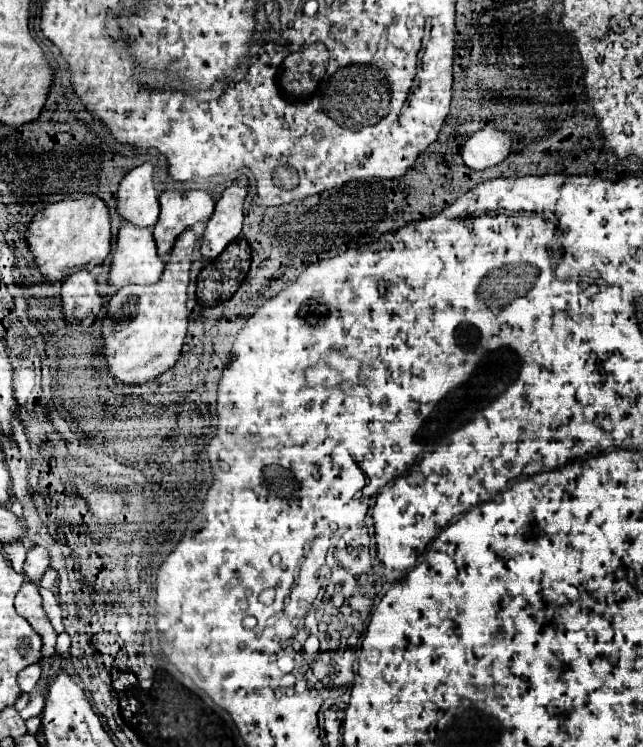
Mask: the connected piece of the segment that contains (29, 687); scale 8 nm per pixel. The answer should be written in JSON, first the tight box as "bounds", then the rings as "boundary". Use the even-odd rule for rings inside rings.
{"bounds":[18,662,40,692],"boundary":[[[40,662],[38,664],[32,664],[32,666],[26,666],[18,674],[18,684],[20,684],[22,692],[32,692],[34,686],[38,684],[38,680],[40,680]]]}

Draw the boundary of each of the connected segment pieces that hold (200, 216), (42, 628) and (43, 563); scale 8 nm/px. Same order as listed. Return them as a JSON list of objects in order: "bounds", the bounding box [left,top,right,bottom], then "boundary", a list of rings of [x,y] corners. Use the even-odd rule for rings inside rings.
[{"bounds":[154,190,214,252],"boundary":[[[204,190],[186,192],[162,192],[160,194],[160,218],[154,226],[154,240],[158,252],[172,250],[176,238],[200,220],[208,220],[214,212],[214,198]]]},{"bounds":[16,582,56,656],"boundary":[[[24,582],[24,586],[20,588],[20,592],[16,594],[16,612],[22,614],[30,626],[34,628],[34,632],[38,632],[42,636],[42,656],[50,656],[54,654],[54,646],[56,646],[56,632],[42,608],[42,596],[38,594],[38,586],[32,582]]]},{"bounds":[24,546,50,580],"boundary":[[[32,546],[26,554],[24,562],[24,572],[30,580],[40,580],[42,574],[50,568],[50,554],[42,546]]]}]

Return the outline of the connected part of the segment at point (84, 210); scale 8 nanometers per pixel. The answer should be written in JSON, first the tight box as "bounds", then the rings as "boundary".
{"bounds":[26,194,110,282],"boundary":[[[96,194],[80,196],[80,198],[64,198],[60,202],[48,204],[40,210],[26,232],[28,246],[36,256],[36,264],[40,272],[50,282],[62,282],[72,270],[78,270],[88,264],[102,264],[110,254],[110,210],[102,198]]]}

